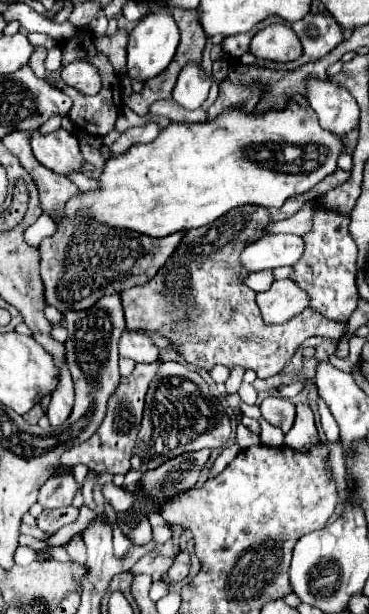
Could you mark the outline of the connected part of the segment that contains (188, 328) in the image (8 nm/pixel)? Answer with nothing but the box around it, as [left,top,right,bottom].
[121,169,351,379]

